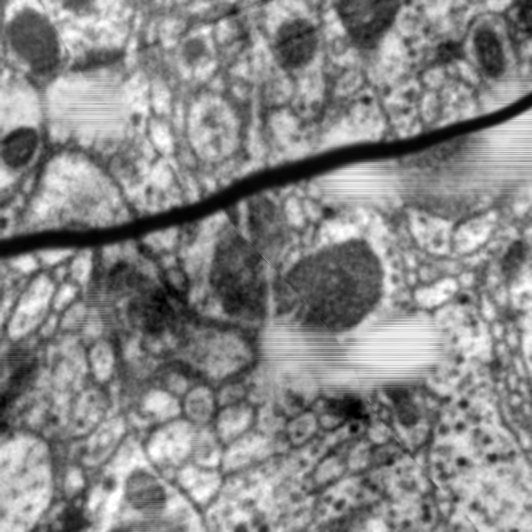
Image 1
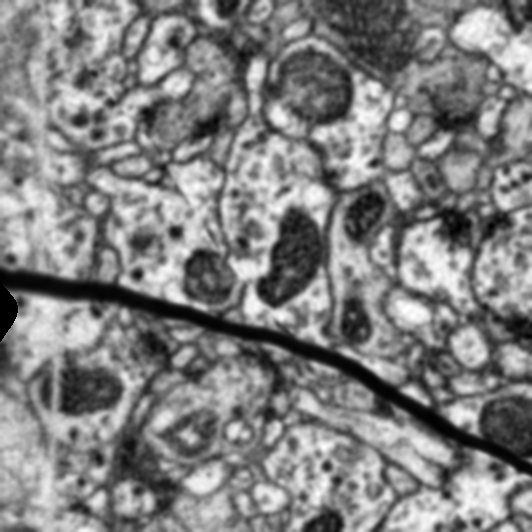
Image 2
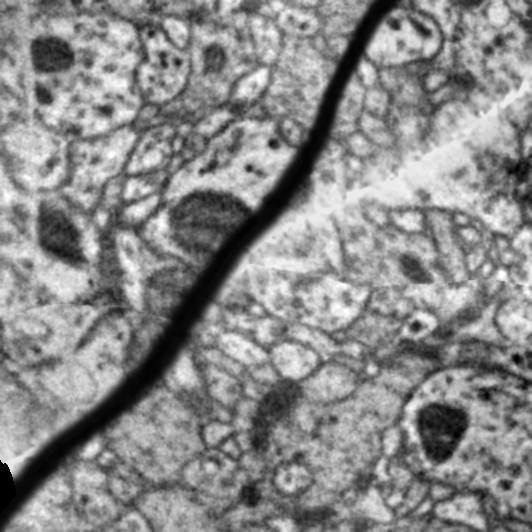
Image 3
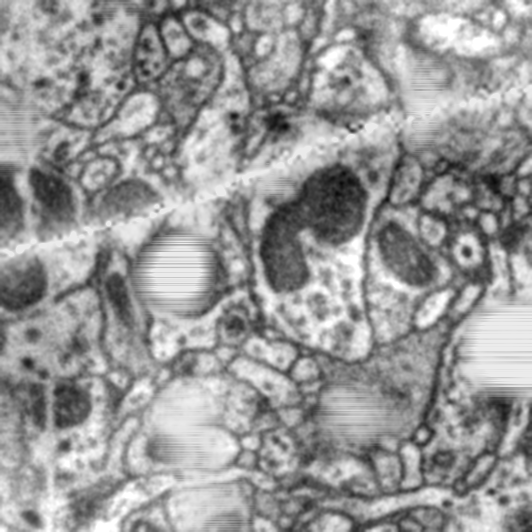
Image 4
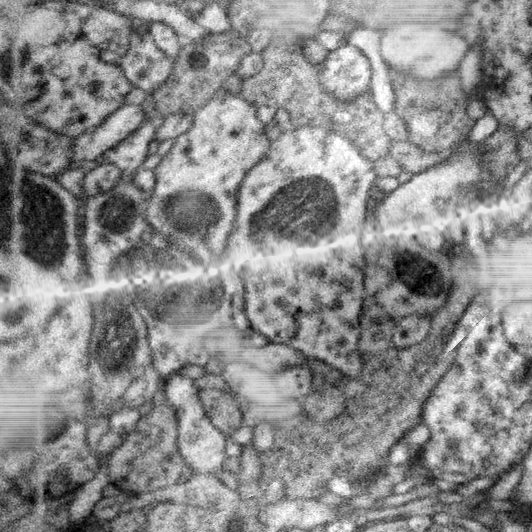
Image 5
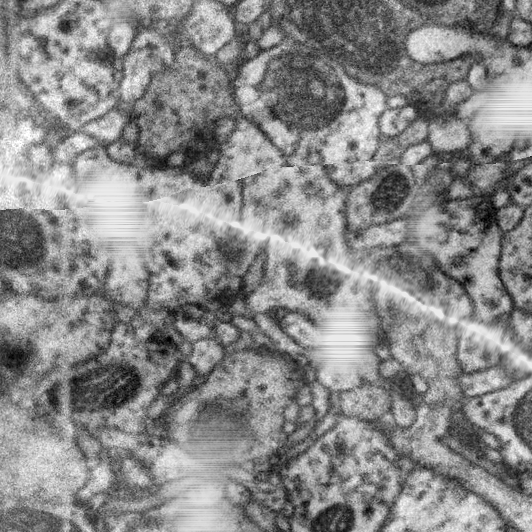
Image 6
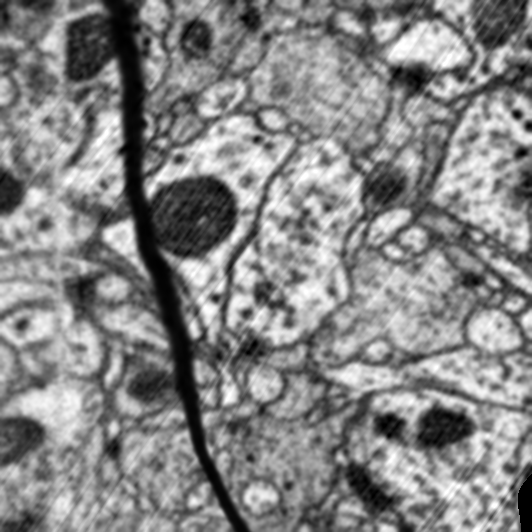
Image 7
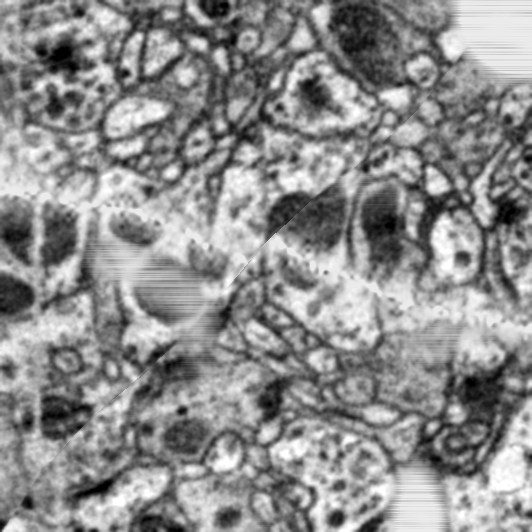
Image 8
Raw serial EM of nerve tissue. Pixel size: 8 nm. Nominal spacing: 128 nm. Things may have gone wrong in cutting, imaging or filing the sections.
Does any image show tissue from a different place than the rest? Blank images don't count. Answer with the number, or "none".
1

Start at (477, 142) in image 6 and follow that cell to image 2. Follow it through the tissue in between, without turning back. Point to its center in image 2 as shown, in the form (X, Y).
(524, 122)

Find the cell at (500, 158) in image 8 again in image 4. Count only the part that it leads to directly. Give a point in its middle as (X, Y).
(497, 296)

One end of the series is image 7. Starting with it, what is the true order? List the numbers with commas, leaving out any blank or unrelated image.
7, 3, 5, 4, 8, 2, 6

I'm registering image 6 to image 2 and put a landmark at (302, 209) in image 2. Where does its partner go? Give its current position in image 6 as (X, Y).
(327, 201)

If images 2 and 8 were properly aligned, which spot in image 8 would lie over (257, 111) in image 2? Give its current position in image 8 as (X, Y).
(250, 125)

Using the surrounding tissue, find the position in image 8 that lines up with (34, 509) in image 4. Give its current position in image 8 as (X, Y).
(43, 502)

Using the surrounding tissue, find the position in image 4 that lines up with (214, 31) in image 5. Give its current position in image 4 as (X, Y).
(225, 24)

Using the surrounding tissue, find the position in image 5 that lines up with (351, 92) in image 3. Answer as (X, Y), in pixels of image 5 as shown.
(373, 112)

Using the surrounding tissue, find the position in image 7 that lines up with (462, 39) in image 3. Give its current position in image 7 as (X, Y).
(503, 54)

